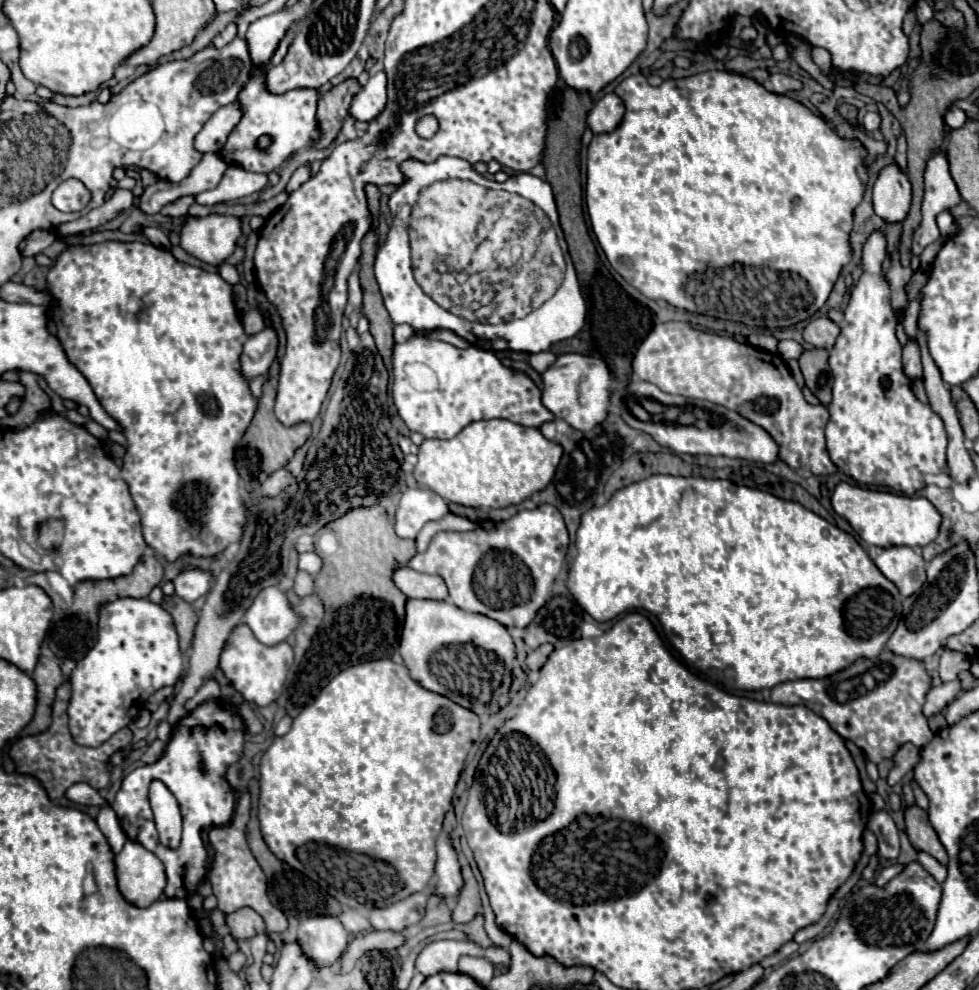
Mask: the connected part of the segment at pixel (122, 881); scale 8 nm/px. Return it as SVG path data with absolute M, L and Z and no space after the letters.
M128 840L114 858L118 890L126 902L146 908L160 898L166 886L162 862L140 842Z

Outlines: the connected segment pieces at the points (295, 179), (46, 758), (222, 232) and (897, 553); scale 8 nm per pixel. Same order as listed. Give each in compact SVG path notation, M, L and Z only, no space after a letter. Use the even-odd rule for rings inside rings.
M302 166L302 168L298 168L298 170L292 174L292 178L290 178L288 186L286 186L286 192L292 194L292 192L294 192L300 184L304 184L308 178L310 178L310 166Z
M64 680L60 684L60 688L56 690L56 700L52 704L52 724L50 724L50 728L46 732L42 732L42 734L18 738L10 746L10 758L16 764L16 770L20 774L34 776L44 786L44 790L48 792L50 800L60 800L64 796L64 792L76 782L88 782L88 784L92 784L98 790L108 788L108 784L110 784L108 758L116 750L122 750L124 746L128 746L132 742L132 730L130 728L122 728L98 748L86 748L86 746L76 744L72 740L70 732L68 732L66 708L68 708L68 702L70 702L70 694L72 694L70 692L70 682Z
M234 216L188 218L180 232L180 246L198 260L218 266L236 246L240 236L240 220Z
M890 546L874 558L878 570L892 580L902 596L912 596L926 578L924 558L910 546Z

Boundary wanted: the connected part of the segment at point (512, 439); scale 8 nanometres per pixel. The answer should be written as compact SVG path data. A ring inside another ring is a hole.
M478 420L470 422L450 440L424 440L418 450L418 464L414 468L414 478L420 486L434 490L448 502L456 502L470 508L506 508L510 504L520 504L534 492L544 490L554 478L558 462L562 458L562 446L542 436L538 428L526 428L508 420Z

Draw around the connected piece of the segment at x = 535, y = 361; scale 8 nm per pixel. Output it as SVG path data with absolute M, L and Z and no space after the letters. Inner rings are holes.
M538 352L538 354L530 354L528 362L536 372L544 372L554 360L556 360L556 356L552 352Z

